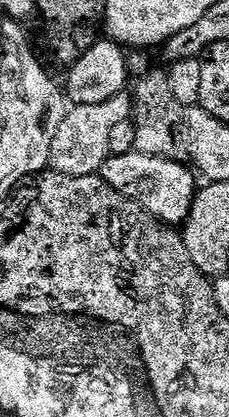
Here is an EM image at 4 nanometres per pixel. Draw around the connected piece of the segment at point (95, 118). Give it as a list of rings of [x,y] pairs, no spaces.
[[[121,93],[102,101],[102,105],[82,105],[65,110],[64,119],[54,133],[50,149],[50,167],[59,175],[86,177],[96,175],[112,155],[110,132],[117,125],[129,122],[132,117],[132,99]]]

